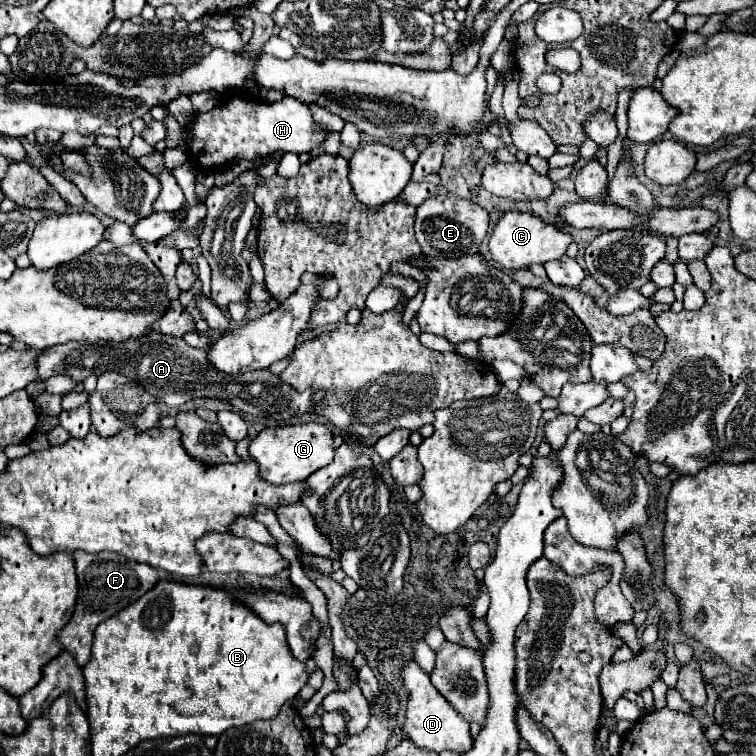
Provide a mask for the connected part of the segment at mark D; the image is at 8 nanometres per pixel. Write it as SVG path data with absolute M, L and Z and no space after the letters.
M406 663L404 671L404 685L410 693L408 699L408 709L406 709L406 723L404 723L404 731L406 735L418 745L424 747L428 751L456 751L458 755L464 755L466 751L472 749L474 745L474 737L470 735L470 727L468 723L462 719L462 715L436 691L436 687L430 683L430 677L414 663Z

